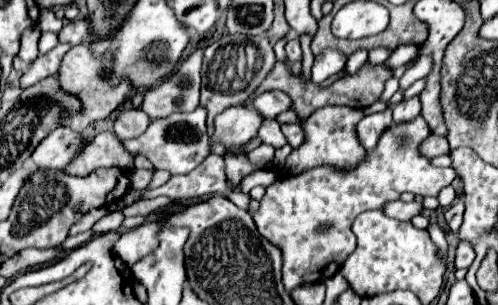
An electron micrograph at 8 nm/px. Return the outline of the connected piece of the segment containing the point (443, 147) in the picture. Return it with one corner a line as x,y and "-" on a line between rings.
430,133
428,139
424,139
424,143
420,145
420,151
424,151
424,157
432,159
436,155
446,155
450,151
446,137
438,137
434,133

